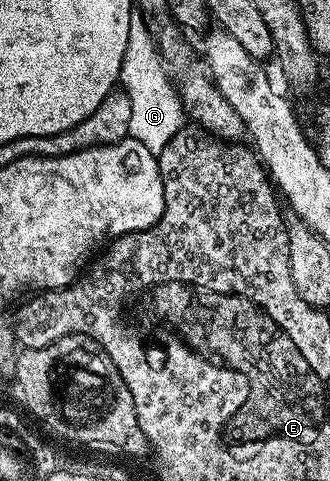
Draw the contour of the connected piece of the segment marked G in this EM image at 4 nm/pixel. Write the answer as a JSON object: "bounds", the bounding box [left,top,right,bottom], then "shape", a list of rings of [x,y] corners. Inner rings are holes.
{"bounds":[121,16,188,156],"shape":[[[138,16],[131,17],[130,31],[128,32],[128,48],[124,52],[122,65],[121,85],[132,102],[132,116],[129,117],[129,137],[140,140],[144,148],[148,148],[156,156],[162,153],[163,148],[176,136],[176,132],[184,129],[188,114],[178,94],[178,87],[172,81],[158,52],[156,39],[151,27],[145,26]]]}

